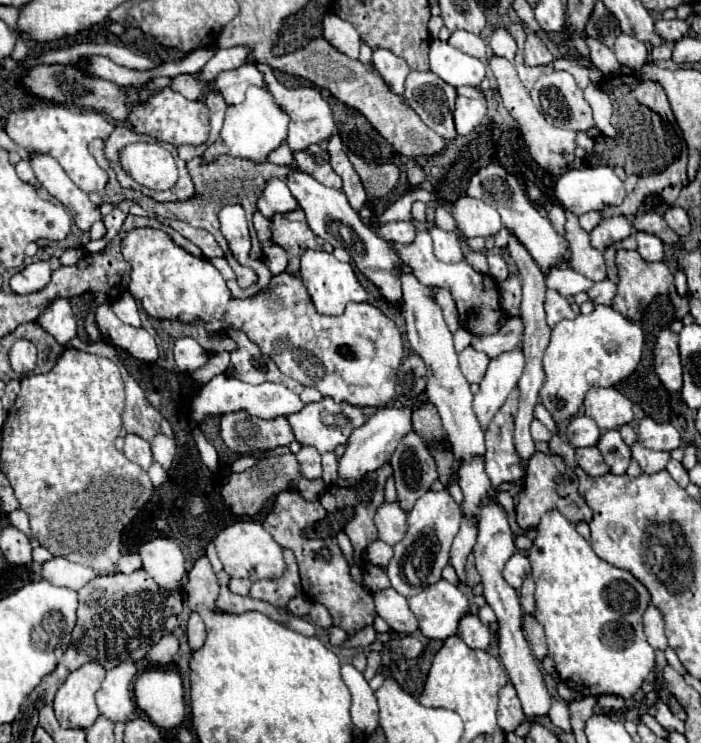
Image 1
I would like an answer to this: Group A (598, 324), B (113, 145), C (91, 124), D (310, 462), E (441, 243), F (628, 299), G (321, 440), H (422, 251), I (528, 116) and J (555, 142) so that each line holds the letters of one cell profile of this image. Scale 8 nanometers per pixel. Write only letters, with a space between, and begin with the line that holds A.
A
B
C
D
E
F
G
H
I J

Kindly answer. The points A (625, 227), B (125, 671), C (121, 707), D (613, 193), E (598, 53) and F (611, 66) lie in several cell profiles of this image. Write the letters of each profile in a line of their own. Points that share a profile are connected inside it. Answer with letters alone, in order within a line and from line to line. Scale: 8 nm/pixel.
A
B C
D
E F

